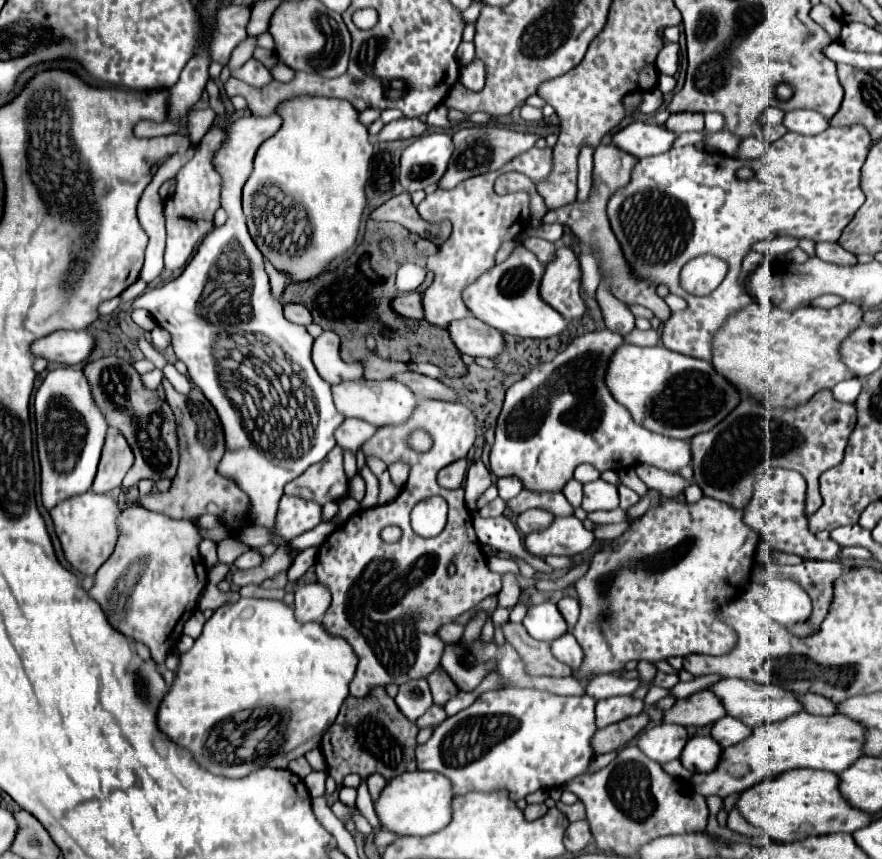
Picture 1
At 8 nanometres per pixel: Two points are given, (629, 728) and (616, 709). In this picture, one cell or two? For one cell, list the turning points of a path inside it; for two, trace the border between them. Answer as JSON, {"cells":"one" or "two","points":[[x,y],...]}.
{"cells":"two","points":[[597,729],[604,729],[608,725],[619,723],[624,719],[628,719],[628,717],[635,717],[643,712]]}

